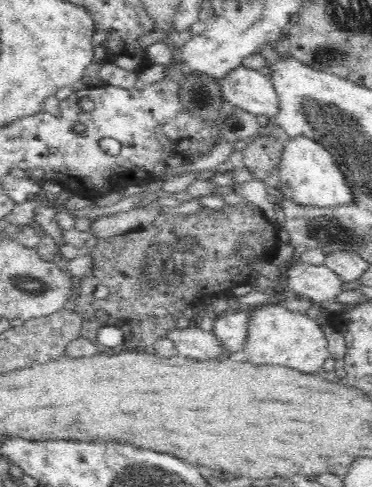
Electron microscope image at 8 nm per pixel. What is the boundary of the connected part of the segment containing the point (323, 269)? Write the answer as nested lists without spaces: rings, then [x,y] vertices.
[[[303,259],[284,269],[284,282],[286,286],[278,296],[286,295],[286,290],[291,290],[319,304],[336,300],[342,292],[346,292],[348,284],[328,265],[309,265]]]

